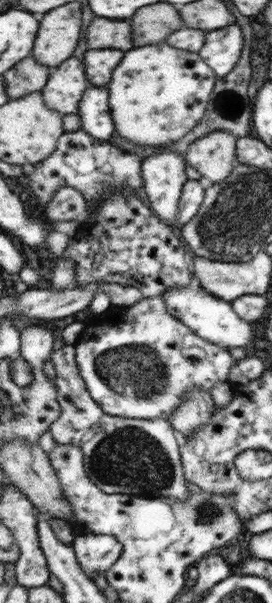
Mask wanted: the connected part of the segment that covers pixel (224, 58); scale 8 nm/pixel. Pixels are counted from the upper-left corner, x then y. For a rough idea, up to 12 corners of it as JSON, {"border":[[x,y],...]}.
{"border":[[232,25],[205,34],[201,57],[217,75],[229,73],[243,45]]}

